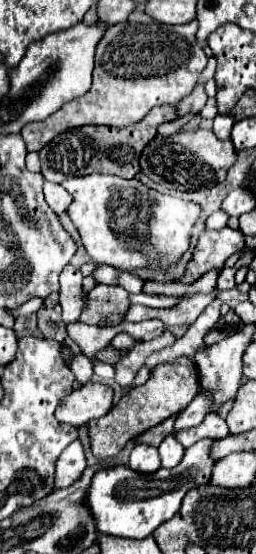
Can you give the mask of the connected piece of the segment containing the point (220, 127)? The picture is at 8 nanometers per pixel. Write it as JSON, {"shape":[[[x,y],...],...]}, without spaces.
{"shape":[[[218,114],[213,120],[213,132],[219,136],[220,140],[229,140],[234,120],[228,115]]]}

